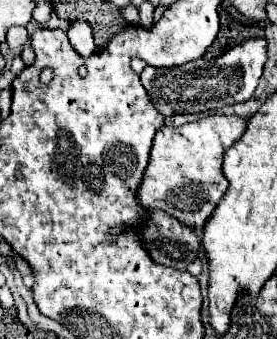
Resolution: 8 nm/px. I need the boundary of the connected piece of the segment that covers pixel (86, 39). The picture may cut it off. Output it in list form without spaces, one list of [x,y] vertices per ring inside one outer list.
[[[75,22],[75,24],[71,24],[69,30],[67,30],[67,36],[69,36],[71,46],[73,46],[83,58],[89,58],[89,56],[95,52],[93,34],[91,34],[91,28],[89,28],[87,22]]]

